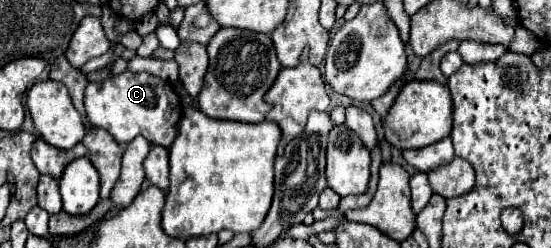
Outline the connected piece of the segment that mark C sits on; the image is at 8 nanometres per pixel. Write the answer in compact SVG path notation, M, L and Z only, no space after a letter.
M124 71L120 75L110 75L102 81L88 83L84 91L84 109L92 127L108 131L118 143L130 143L136 135L146 137L152 145L170 147L178 129L178 119L182 115L180 97L176 95L172 83L150 75Z

